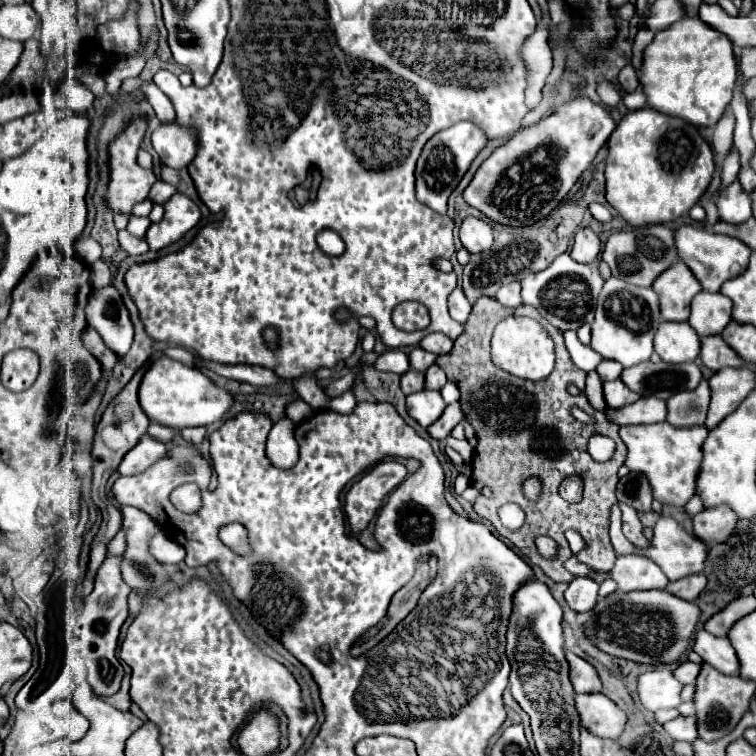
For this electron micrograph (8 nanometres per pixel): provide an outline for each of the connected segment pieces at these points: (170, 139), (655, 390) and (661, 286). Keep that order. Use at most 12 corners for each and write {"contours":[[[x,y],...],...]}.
{"contours":[[[162,123],[152,133],[161,163],[186,167],[198,151],[194,127]],[[644,361],[622,371],[640,395],[668,399],[698,387],[696,363]],[[680,261],[654,281],[666,321],[686,321],[702,291]]]}

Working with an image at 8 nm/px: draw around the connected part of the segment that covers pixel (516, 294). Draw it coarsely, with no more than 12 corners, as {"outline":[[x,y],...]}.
{"outline":[[520,283],[502,285],[496,299],[504,307],[522,305]]}

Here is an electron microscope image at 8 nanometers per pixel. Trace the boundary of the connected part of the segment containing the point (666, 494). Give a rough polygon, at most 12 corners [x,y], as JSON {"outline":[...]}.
{"outline":[[620,427],[654,499],[686,505],[706,427]]}

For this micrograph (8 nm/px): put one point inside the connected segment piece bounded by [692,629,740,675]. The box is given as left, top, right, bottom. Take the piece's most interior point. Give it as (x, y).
(718, 652)

